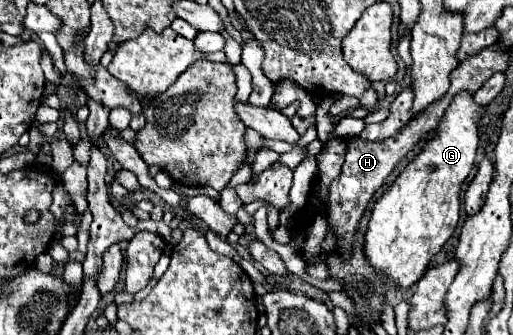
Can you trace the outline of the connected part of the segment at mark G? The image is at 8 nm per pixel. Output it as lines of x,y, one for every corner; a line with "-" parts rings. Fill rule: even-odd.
460,93
454,97
450,107
446,109
434,139
430,139
424,149
404,167
404,171
398,175
398,179
390,185
390,189
376,201
372,209
372,219
366,231
366,259
388,275
388,279
398,289
412,287
428,269
430,259
444,247
444,243
452,237
458,217
460,217
460,189
466,177
470,175
476,159
476,149
480,143
478,127
484,117
486,107
478,105
472,97
472,93

